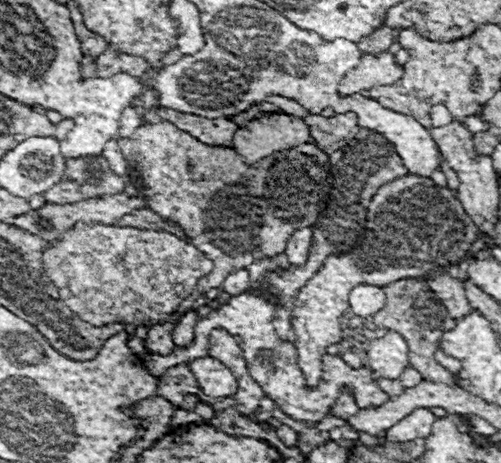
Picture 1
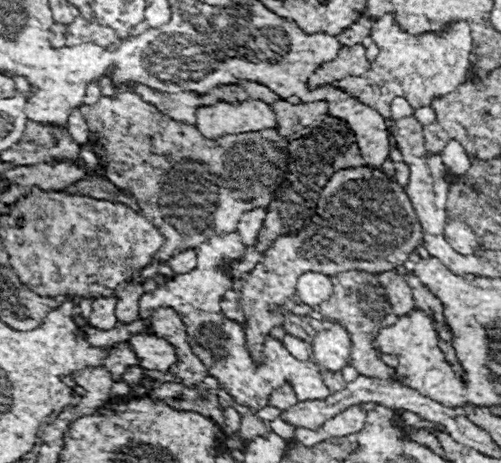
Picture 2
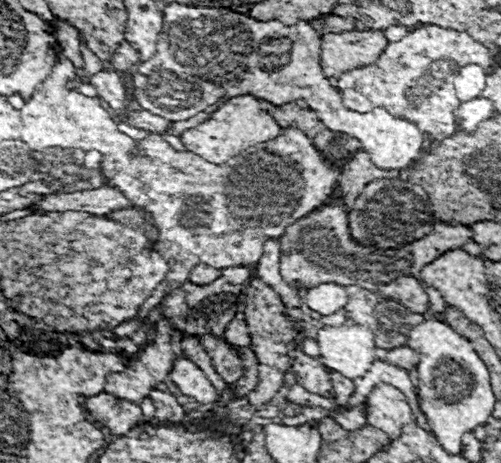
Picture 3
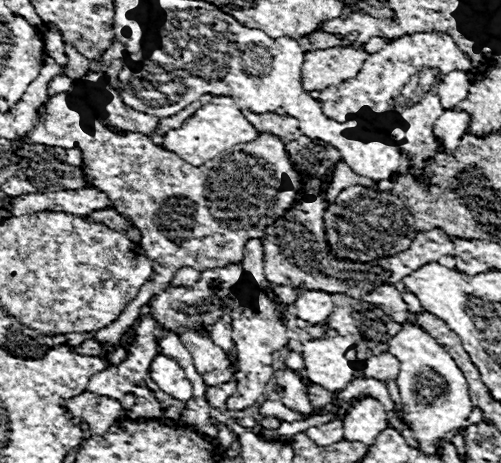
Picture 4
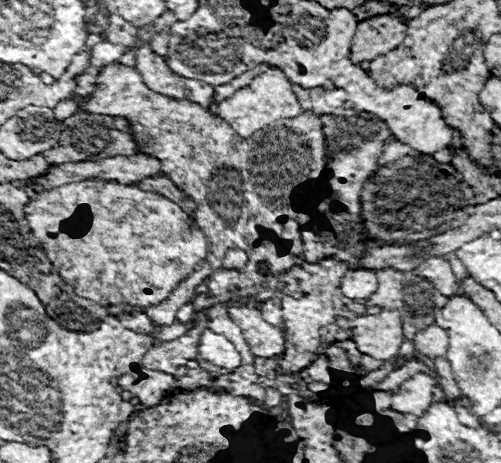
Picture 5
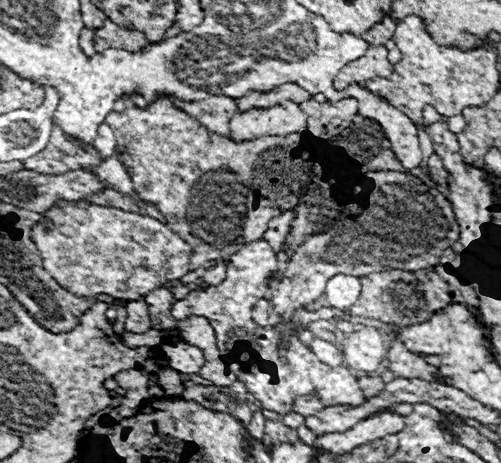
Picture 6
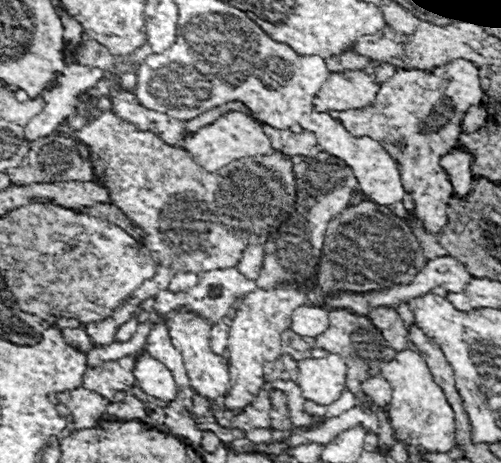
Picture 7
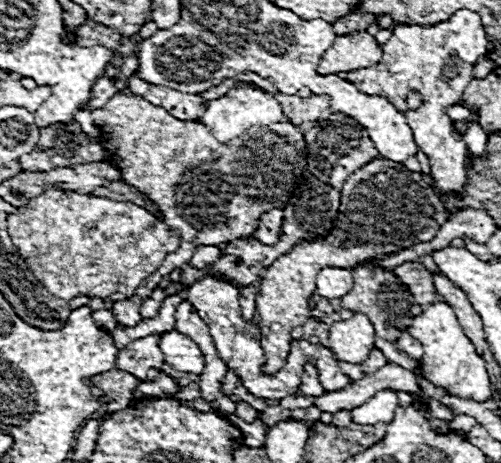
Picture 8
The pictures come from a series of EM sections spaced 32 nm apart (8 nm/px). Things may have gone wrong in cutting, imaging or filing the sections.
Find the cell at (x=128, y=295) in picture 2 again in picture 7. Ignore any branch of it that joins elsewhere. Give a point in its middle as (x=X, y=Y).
(x=125, y=333)

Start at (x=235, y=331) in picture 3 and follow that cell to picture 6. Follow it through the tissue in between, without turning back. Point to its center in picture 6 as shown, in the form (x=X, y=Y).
(x=261, y=314)

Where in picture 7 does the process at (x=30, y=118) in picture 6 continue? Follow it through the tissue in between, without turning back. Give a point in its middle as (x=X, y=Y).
(x=1, y=145)

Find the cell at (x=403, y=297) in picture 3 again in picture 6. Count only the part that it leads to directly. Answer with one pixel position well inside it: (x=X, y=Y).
(x=435, y=290)

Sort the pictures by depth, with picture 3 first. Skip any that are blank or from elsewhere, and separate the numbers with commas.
3, 4, 5, 7, 8, 1, 2, 6

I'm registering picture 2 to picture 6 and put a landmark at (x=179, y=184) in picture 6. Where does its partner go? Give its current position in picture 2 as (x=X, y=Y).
(x=152, y=171)

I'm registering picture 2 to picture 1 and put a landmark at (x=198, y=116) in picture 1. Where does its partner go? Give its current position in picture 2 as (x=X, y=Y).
(x=159, y=89)

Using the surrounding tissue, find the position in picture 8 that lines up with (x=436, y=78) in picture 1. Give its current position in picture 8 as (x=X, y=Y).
(x=412, y=63)

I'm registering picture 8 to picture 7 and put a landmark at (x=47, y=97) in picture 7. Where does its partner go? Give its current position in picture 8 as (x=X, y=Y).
(x=55, y=81)

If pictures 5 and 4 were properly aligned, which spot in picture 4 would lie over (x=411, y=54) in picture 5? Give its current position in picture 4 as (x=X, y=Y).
(x=364, y=89)

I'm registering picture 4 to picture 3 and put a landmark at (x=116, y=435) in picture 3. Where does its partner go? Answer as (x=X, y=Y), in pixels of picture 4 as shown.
(x=95, y=431)

